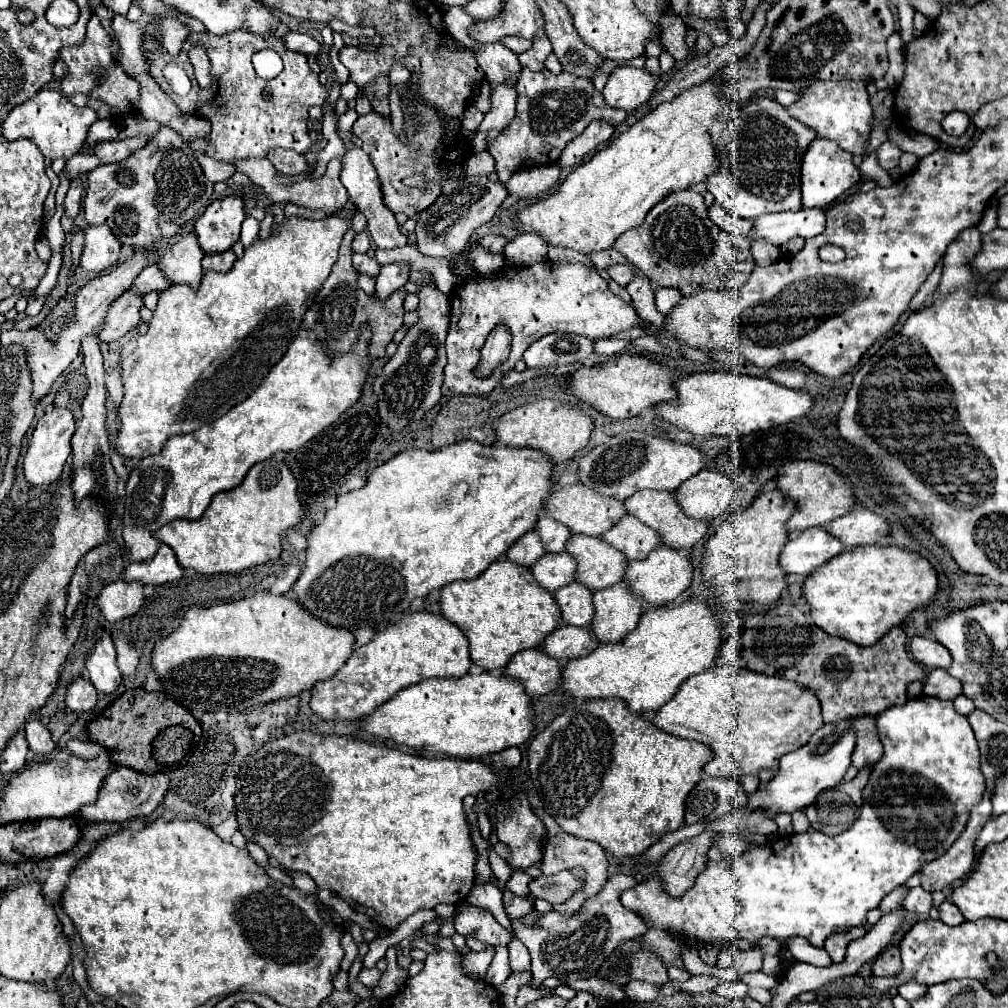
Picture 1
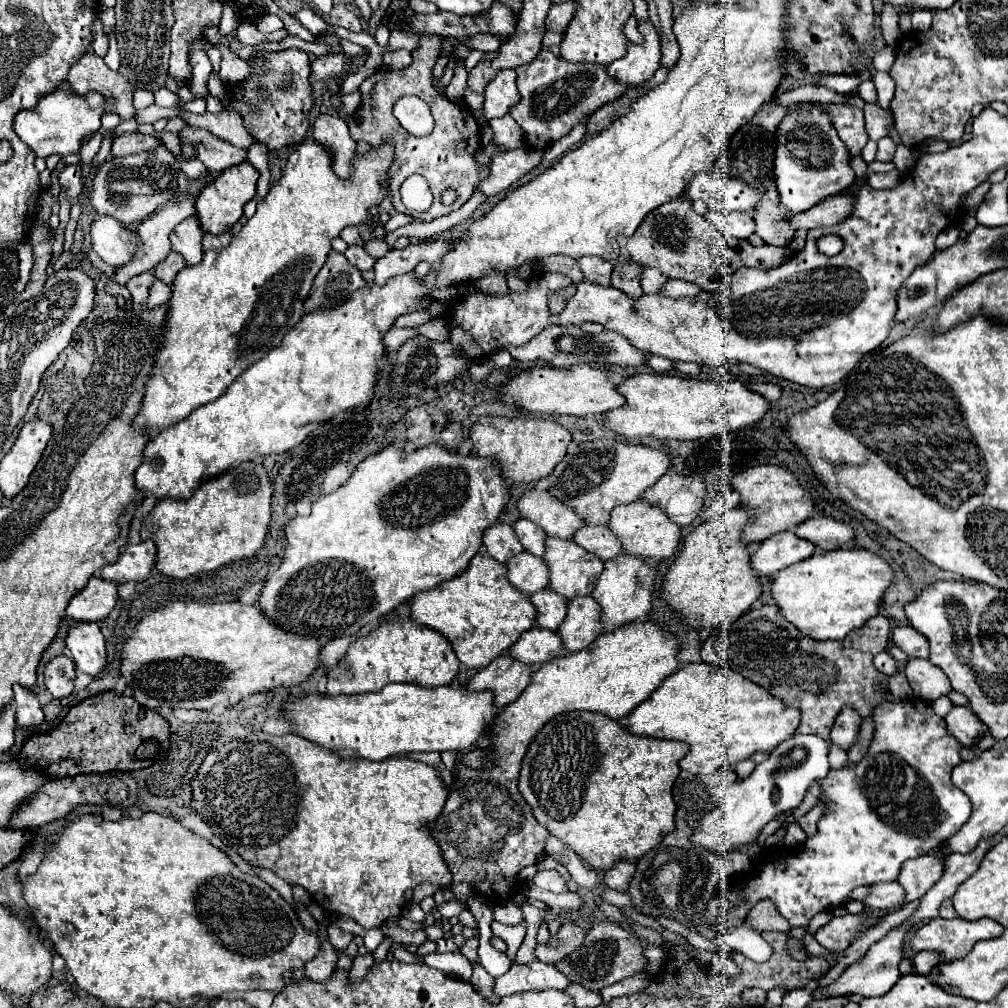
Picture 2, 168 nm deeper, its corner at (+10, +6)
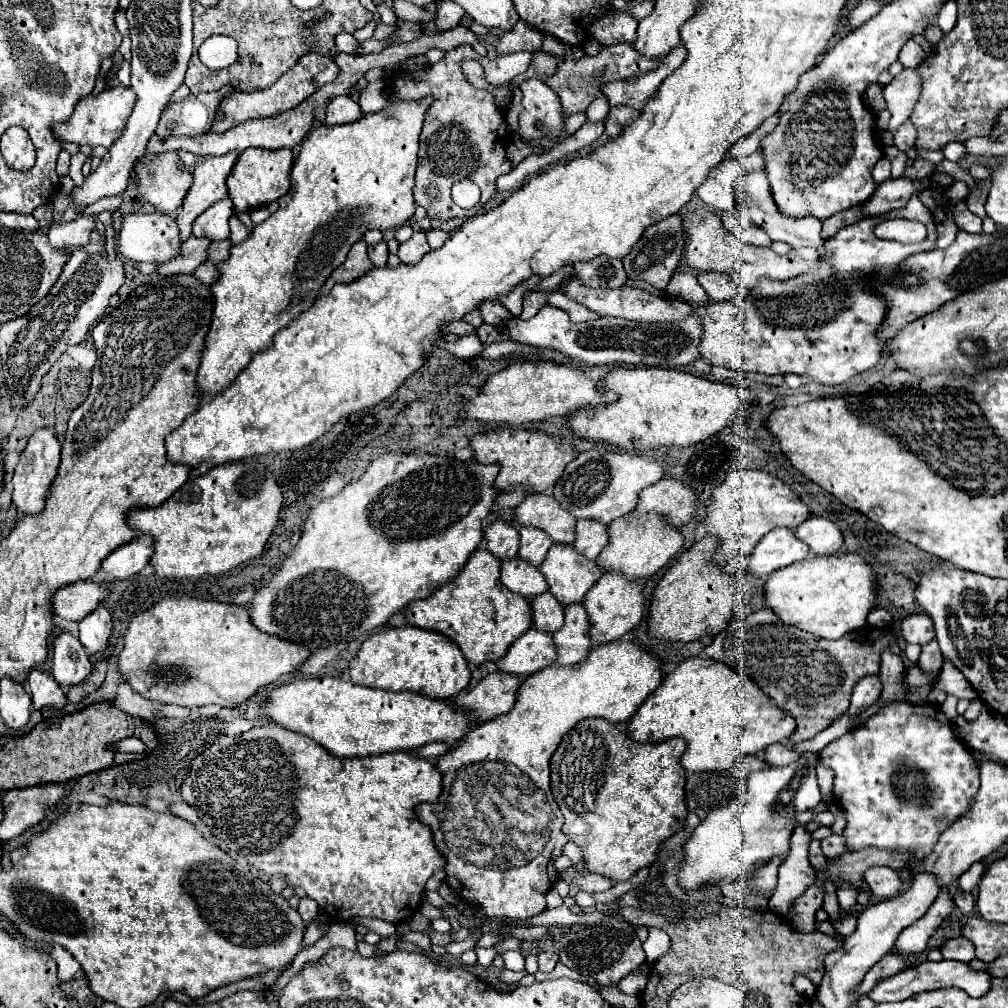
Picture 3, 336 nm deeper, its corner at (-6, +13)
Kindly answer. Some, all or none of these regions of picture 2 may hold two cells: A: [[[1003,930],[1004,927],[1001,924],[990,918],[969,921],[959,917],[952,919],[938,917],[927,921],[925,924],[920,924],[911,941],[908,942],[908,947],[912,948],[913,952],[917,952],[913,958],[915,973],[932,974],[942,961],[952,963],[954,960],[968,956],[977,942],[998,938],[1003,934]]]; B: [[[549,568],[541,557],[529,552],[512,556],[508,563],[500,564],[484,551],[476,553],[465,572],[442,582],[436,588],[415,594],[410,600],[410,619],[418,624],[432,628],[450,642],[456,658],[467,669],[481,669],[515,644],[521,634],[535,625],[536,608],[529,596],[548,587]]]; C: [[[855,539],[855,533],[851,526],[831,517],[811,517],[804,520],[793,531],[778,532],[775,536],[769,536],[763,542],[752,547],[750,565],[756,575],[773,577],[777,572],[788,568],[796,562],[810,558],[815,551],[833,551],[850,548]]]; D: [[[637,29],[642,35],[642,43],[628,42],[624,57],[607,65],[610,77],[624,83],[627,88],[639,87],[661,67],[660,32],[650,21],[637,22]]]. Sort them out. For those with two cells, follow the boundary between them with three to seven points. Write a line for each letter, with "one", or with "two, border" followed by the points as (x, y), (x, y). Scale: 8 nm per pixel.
A: two, border (917, 952), (934, 950), (941, 955), (943, 960)
B: two, border (505, 564), (506, 579), (528, 597)
C: two, border (793, 531), (795, 535), (807, 539), (818, 549)
D: one

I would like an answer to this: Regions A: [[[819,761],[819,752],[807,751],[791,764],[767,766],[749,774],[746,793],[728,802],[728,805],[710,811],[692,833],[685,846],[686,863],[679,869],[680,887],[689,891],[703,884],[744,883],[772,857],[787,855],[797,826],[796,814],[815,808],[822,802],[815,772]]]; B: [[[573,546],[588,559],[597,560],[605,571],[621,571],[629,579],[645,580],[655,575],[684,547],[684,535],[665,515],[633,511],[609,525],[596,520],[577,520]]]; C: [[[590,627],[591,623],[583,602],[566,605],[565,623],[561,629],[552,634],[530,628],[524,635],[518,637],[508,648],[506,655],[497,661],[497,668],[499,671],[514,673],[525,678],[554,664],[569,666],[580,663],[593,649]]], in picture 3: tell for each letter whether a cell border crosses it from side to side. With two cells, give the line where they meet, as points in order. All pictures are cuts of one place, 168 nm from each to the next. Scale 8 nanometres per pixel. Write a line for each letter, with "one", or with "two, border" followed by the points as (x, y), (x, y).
A: one
B: two, border (607, 525), (607, 545), (597, 559)
C: two, border (553, 634), (556, 649), (556, 663)

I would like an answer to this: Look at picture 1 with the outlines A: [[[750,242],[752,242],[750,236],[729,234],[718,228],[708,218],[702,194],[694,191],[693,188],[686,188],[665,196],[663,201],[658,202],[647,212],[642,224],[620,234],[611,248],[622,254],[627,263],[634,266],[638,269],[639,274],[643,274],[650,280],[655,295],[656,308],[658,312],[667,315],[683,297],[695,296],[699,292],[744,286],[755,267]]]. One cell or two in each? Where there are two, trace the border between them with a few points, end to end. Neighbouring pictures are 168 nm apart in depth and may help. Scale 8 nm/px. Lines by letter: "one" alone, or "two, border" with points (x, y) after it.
A: two, border (653, 289), (655, 287), (671, 286), (676, 288), (683, 296)

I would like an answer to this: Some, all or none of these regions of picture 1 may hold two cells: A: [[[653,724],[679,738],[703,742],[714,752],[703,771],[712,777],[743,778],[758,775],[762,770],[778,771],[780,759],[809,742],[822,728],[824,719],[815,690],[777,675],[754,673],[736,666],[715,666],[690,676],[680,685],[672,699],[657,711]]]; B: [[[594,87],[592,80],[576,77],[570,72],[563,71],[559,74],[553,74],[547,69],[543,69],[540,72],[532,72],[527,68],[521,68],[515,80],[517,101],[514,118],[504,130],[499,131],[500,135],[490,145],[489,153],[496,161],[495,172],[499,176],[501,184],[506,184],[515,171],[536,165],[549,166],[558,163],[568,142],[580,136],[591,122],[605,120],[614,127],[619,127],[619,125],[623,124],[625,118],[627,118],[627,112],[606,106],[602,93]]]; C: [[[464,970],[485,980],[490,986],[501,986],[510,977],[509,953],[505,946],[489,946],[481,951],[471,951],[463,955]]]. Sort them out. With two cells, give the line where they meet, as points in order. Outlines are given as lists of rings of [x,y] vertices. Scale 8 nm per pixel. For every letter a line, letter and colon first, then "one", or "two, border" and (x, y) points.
A: one
B: one
C: two, border (495, 947), (493, 957), (487, 965), (486, 971), (482, 976), (483, 978)

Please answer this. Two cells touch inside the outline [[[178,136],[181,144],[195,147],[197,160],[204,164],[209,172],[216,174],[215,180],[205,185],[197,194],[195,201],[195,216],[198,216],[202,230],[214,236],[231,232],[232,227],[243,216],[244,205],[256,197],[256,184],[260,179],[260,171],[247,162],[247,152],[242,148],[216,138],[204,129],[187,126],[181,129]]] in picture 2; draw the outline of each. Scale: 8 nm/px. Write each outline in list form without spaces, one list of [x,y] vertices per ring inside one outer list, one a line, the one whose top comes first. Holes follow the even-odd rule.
[[[185,127],[179,133],[181,144],[195,147],[197,160],[204,164],[209,172],[219,174],[226,168],[236,167],[247,161],[247,152],[233,146],[221,138],[216,138],[204,129]]]
[[[249,162],[237,164],[236,167],[226,168],[223,172],[216,174],[215,180],[207,183],[197,194],[195,201],[196,212],[204,233],[214,236],[231,232],[232,227],[239,222],[243,216],[244,205],[256,197],[256,184],[260,179],[260,171],[252,167]]]

